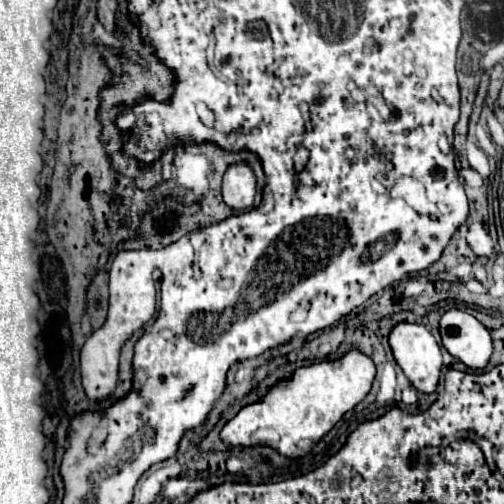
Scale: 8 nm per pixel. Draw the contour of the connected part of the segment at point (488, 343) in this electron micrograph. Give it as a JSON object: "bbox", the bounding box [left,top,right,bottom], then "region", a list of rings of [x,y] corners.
{"bbox":[440,309,492,369],"region":[[[452,309],[440,319],[442,345],[470,369],[484,369],[492,355],[492,337],[488,329],[470,313]]]}

